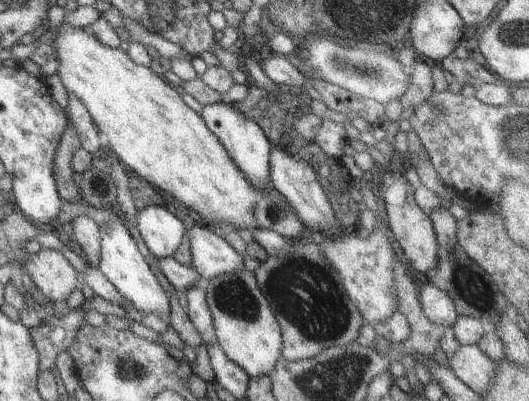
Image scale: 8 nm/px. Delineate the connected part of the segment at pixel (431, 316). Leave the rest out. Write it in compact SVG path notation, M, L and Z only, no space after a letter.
M428 281L419 286L419 301L425 317L431 323L453 328L458 315L455 302L448 293Z

